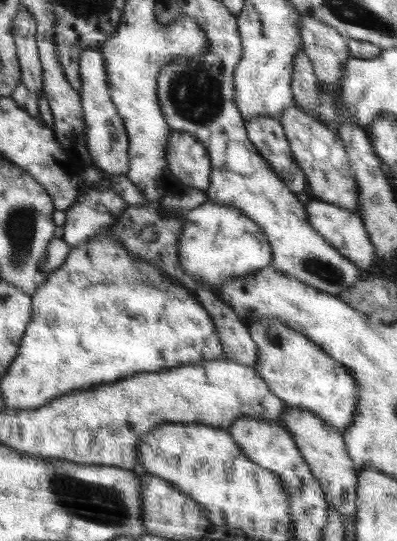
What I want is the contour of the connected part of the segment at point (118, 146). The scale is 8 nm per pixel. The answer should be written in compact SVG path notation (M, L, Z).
M93 49L81 53L79 60L79 76L82 85L80 100L85 120L85 139L90 158L95 166L103 168L109 174L128 174L128 134L119 117L115 104L113 104L108 92L108 78L105 72L105 61L100 50Z

